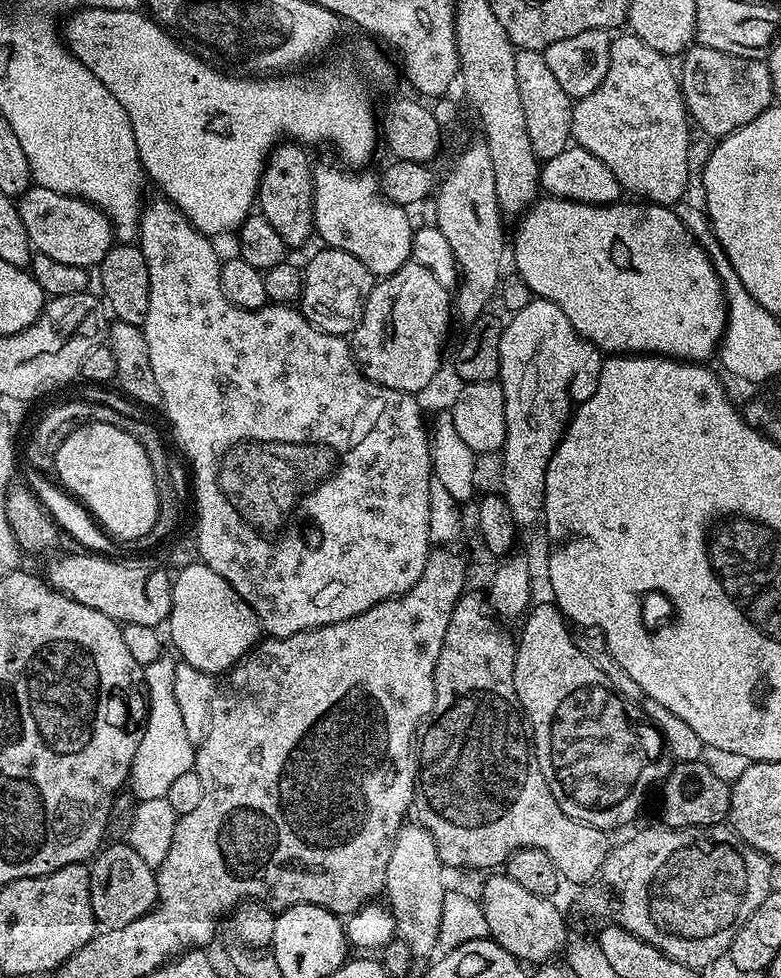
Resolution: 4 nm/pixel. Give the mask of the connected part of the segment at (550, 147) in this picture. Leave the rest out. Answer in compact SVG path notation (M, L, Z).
M519 49L514 58L514 71L518 74L518 95L522 98L526 130L530 134L530 146L534 146L534 154L541 162L562 154L572 140L572 97L554 79L550 66L546 66L543 52Z

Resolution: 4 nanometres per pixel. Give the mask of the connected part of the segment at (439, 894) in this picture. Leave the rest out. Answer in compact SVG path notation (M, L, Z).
M405 823L400 833L396 835L396 845L390 854L390 866L386 866L384 892L386 897L388 896L386 904L396 923L399 939L408 943L410 954L416 962L424 959L427 961L433 955L431 952L437 951L438 948L445 892L442 884L444 868L434 846L434 838L430 838L423 824Z

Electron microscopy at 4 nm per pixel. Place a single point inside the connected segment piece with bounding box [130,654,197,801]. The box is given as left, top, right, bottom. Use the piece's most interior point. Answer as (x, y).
(165, 751)

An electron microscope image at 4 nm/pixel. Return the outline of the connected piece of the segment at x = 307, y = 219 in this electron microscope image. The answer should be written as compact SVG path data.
M284 142L273 148L264 163L264 172L260 175L258 208L278 230L282 242L290 250L300 248L308 239L313 239L312 199L316 193L314 183L314 163L308 157L309 149L299 142Z

